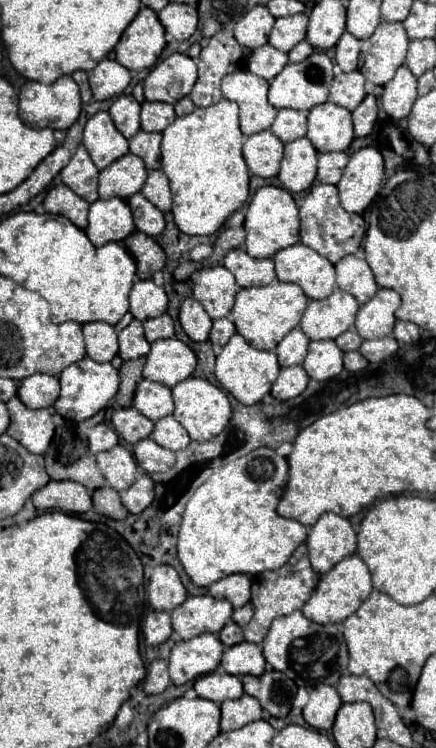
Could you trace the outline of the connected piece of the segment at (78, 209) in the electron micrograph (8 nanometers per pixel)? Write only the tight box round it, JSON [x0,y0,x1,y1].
[44,183,88,229]

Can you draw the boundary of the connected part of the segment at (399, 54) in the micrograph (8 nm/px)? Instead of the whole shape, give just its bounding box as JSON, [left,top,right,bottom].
[358,21,408,85]

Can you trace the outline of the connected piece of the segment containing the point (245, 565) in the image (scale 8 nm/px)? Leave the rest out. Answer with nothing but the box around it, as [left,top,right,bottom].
[178,447,306,587]

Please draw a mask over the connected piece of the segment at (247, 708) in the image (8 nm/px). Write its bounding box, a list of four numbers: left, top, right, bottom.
[220,695,264,731]

